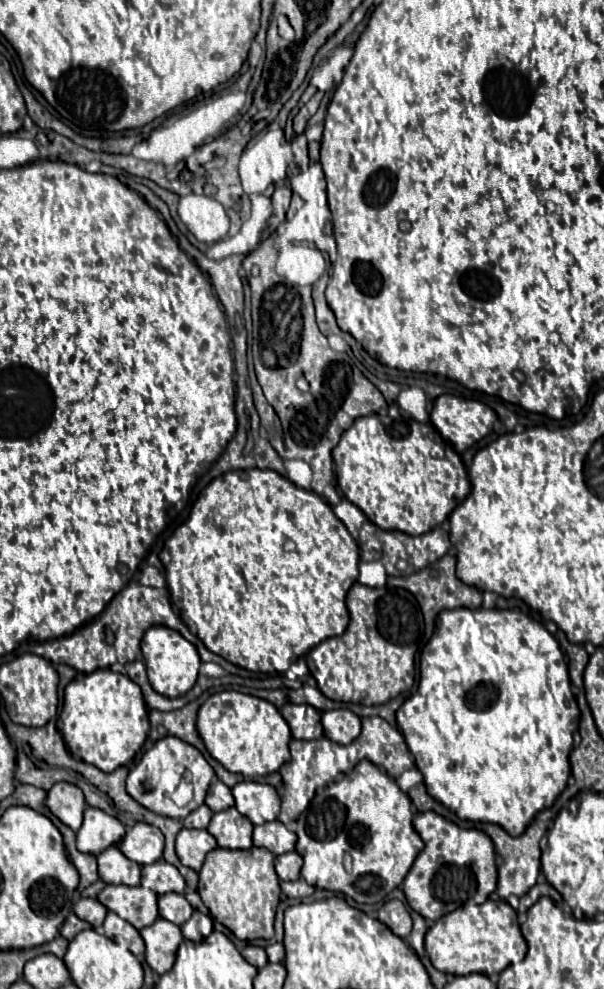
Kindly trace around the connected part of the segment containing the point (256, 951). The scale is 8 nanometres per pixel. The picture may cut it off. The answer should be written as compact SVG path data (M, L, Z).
M245 946L245 948L241 950L241 956L243 956L249 964L253 964L255 968L263 968L263 966L267 964L267 954L265 954L265 950L259 948L259 946Z

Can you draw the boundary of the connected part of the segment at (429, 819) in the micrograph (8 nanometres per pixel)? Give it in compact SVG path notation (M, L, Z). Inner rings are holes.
M421 812L413 818L413 828L425 842L425 848L415 858L409 874L403 880L403 892L409 906L427 920L439 920L441 916L457 910L463 902L483 904L497 888L495 848L489 836L481 830L465 830L445 820L435 812Z

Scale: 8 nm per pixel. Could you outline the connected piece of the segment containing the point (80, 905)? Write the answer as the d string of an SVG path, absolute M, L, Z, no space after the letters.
M81 898L73 910L81 920L89 922L97 930L103 926L103 920L107 914L107 908L97 898Z

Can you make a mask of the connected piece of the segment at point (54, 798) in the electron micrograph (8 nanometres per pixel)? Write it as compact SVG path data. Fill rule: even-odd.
M57 782L49 792L47 792L47 808L51 814L55 814L65 826L71 830L79 830L83 822L83 810L85 810L85 798L83 792L69 784L69 782Z

